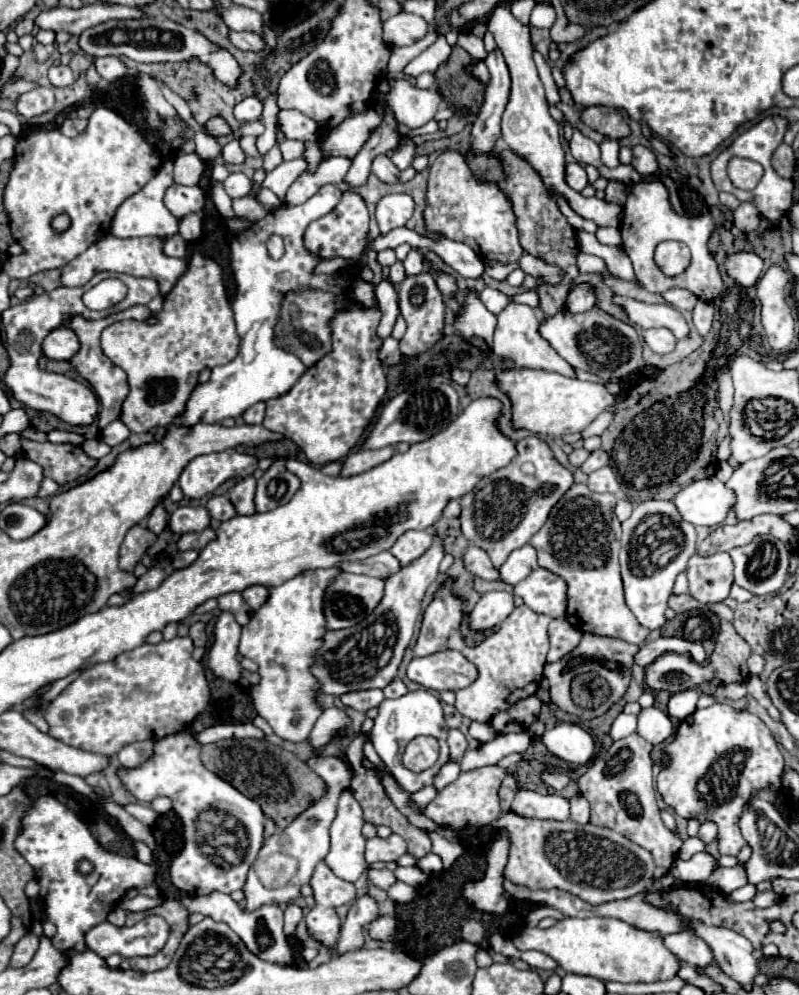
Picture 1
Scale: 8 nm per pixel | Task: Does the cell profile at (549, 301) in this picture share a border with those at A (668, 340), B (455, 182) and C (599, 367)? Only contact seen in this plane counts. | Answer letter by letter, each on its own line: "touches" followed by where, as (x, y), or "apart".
A: apart
B: touches (516, 219)
C: touches (554, 315)

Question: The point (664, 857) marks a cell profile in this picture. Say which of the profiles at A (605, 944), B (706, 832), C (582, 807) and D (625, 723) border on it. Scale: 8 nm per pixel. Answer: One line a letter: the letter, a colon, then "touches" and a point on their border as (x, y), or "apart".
A: apart
B: apart
C: touches (589, 805)
D: touches (624, 736)

